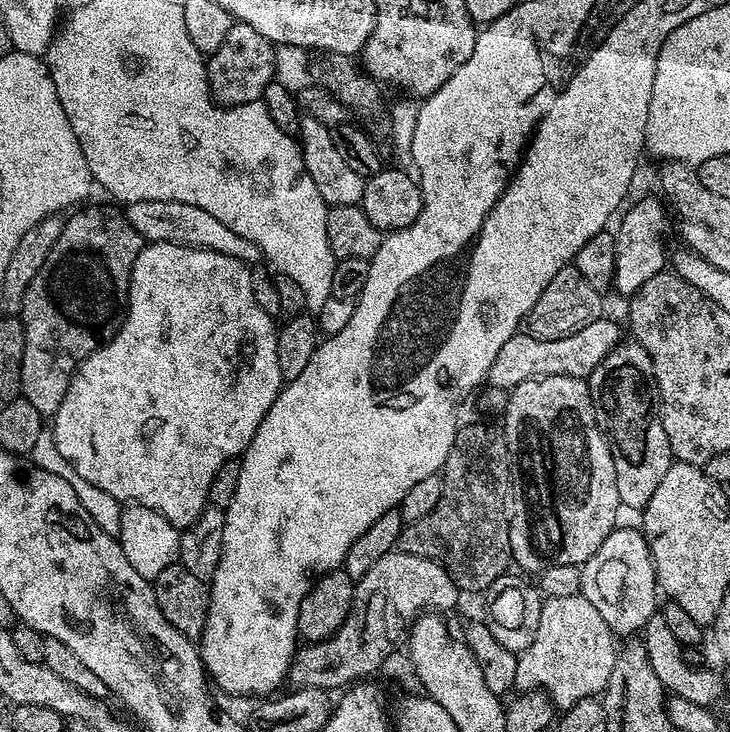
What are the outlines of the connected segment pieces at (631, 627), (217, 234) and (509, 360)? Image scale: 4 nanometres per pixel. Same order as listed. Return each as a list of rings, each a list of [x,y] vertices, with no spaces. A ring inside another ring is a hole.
[[[614,528],[581,567],[581,595],[598,610],[612,632],[622,638],[643,629],[649,618],[655,615],[657,590],[648,541],[639,529]]]
[[[139,200],[123,209],[124,216],[134,226],[134,230],[146,242],[162,244],[187,244],[189,248],[205,248],[220,252],[235,260],[242,260],[249,266],[261,263],[262,253],[254,242],[242,238],[230,226],[226,226],[214,214],[206,214],[198,206],[190,206],[173,200]]]
[[[609,318],[590,322],[586,330],[557,340],[539,340],[527,334],[517,334],[498,350],[498,358],[490,366],[486,380],[493,388],[511,390],[524,380],[539,380],[546,376],[578,376],[587,378],[617,344],[621,343],[620,328]]]

